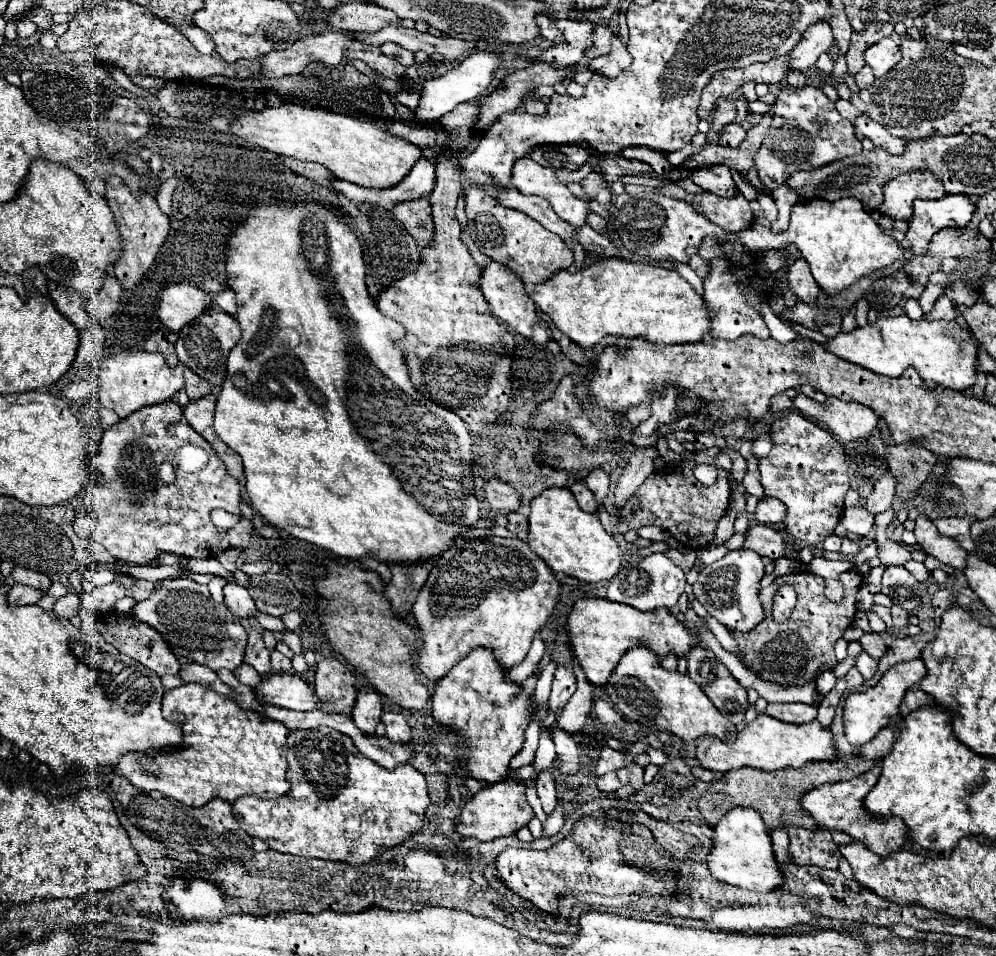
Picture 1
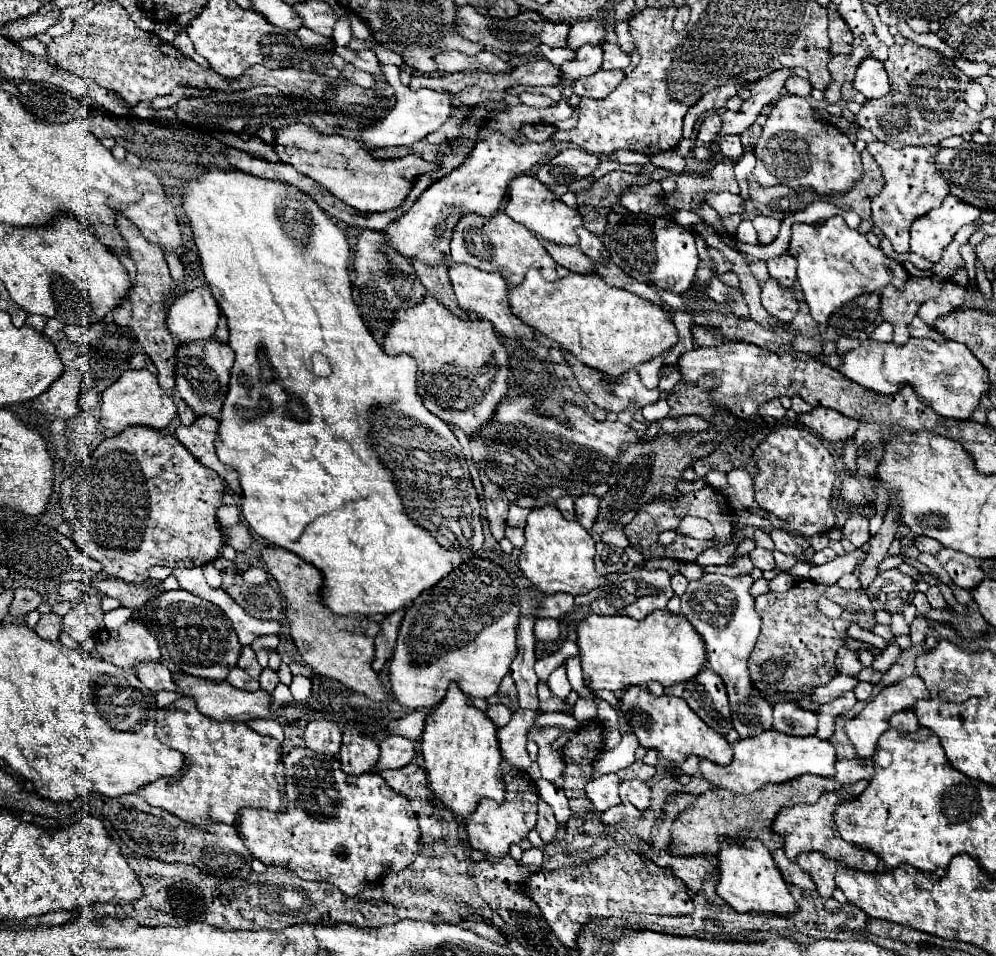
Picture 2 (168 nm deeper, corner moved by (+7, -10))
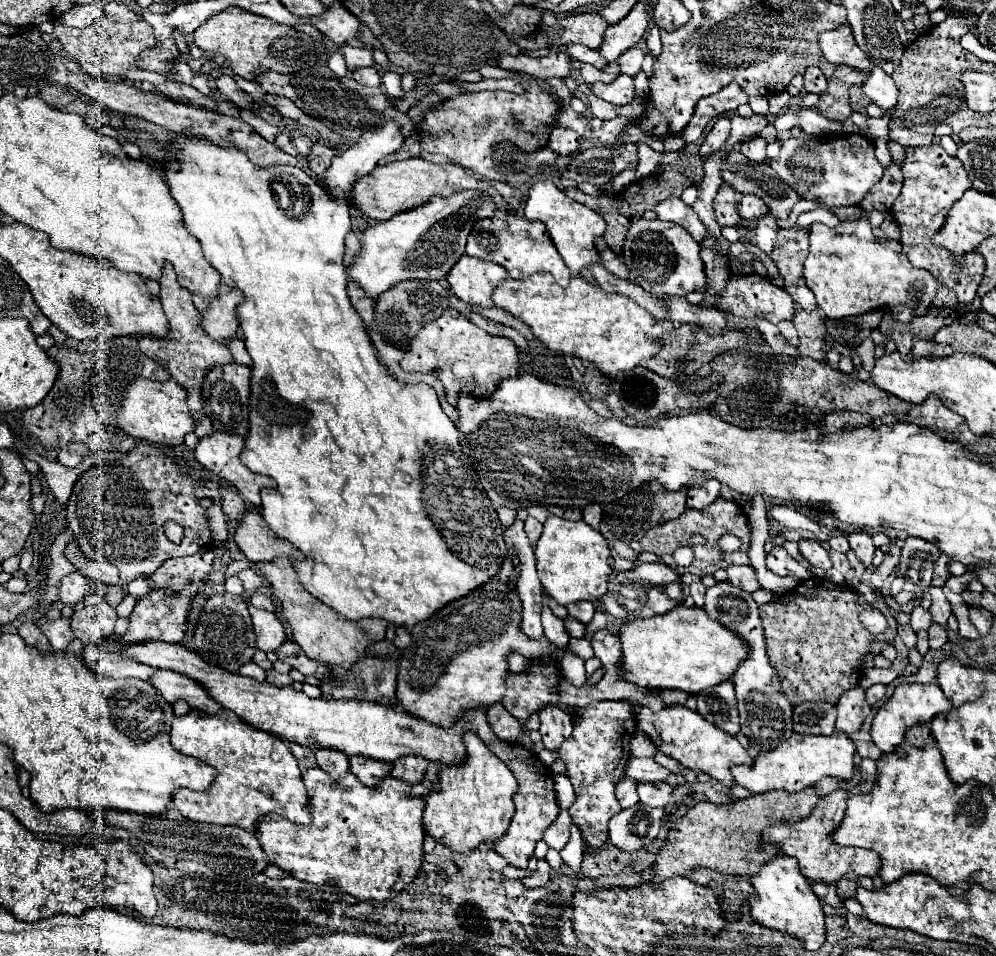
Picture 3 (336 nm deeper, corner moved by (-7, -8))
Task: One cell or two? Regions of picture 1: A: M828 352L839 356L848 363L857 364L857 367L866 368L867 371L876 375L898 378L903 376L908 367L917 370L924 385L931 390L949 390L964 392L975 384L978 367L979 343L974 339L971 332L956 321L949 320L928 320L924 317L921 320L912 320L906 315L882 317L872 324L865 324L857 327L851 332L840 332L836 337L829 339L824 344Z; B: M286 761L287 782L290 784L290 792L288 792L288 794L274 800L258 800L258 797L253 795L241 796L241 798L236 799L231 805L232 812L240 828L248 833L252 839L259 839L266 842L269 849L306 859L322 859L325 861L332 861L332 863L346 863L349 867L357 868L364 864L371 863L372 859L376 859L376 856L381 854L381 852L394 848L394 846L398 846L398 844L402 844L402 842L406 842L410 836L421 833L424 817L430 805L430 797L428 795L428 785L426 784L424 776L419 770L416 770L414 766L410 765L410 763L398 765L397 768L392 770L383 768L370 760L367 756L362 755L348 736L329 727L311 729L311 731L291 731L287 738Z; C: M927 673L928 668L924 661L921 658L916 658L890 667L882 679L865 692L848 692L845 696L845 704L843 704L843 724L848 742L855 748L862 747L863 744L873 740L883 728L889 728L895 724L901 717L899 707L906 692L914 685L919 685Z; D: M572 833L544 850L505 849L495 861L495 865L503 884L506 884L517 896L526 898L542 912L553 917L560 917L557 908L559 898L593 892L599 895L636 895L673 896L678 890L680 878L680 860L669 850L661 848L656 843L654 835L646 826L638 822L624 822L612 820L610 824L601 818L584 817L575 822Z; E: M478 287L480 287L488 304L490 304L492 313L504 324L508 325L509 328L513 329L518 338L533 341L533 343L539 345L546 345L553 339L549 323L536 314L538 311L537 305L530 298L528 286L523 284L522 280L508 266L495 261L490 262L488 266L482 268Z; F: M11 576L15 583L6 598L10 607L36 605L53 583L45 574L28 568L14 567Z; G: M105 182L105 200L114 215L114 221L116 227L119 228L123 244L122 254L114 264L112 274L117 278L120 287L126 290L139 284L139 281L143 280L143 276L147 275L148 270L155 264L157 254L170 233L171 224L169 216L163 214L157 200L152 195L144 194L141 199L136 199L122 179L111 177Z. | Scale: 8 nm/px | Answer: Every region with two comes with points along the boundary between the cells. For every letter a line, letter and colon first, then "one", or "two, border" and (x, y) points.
A: one
B: one
C: one
D: one
E: one
F: two, border (15, 583), (24, 583), (43, 593)
G: one

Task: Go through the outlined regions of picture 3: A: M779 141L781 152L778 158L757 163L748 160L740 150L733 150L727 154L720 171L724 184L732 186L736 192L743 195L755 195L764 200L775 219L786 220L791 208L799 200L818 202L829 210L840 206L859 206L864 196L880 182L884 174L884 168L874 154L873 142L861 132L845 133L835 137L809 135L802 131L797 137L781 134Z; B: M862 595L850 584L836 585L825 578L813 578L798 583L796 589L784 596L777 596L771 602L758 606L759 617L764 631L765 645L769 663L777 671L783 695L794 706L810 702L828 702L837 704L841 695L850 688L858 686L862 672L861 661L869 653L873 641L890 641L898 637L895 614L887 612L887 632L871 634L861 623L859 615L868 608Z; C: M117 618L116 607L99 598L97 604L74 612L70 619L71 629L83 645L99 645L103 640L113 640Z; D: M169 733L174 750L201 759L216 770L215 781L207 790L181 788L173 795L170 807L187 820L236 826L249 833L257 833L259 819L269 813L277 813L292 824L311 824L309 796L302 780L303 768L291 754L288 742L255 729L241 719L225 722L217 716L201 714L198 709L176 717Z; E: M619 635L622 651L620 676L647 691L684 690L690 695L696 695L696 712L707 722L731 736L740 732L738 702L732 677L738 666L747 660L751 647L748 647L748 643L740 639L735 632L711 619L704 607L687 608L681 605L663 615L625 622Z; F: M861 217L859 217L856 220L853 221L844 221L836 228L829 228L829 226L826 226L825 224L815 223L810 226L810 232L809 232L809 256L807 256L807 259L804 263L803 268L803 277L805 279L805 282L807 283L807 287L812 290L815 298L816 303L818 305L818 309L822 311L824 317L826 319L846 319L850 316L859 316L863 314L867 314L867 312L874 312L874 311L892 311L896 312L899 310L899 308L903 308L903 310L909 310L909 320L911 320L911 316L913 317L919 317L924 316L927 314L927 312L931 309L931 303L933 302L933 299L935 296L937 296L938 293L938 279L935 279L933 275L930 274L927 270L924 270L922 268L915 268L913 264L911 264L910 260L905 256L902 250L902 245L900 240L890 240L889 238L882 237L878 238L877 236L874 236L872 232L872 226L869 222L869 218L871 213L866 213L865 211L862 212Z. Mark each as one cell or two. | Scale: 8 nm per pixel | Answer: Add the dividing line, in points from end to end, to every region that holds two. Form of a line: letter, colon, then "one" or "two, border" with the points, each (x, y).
A: two, border (768, 161), (768, 165), (775, 174), (802, 199)
B: one
C: one
D: one
E: two, border (731, 679), (725, 679), (715, 685), (706, 687), (696, 695)
F: one

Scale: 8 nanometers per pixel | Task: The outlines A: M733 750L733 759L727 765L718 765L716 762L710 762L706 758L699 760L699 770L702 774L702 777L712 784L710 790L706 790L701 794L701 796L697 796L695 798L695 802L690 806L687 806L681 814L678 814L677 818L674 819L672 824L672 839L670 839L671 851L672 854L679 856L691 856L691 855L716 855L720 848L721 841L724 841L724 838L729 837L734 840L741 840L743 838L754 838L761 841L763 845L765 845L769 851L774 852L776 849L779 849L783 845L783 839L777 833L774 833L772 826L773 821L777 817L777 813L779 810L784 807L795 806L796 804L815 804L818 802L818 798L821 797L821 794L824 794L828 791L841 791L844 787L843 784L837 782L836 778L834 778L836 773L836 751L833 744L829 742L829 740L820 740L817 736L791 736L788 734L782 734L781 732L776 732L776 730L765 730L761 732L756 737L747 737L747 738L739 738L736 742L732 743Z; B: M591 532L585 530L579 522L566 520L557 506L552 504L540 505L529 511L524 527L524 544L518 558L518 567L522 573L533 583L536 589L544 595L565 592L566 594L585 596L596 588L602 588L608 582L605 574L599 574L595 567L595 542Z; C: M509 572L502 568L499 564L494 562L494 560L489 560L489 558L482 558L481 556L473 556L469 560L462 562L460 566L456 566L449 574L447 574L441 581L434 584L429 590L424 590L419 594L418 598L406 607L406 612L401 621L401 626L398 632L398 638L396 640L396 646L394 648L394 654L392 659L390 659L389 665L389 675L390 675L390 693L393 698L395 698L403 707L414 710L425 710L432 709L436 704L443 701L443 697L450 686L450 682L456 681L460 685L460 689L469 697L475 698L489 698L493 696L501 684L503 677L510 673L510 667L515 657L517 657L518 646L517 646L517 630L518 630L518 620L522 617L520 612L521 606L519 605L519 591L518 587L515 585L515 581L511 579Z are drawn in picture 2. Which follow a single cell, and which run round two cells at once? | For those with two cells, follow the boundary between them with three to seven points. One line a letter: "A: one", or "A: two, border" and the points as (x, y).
A: two, border (833, 778), (803, 773), (792, 780), (762, 785), (744, 794), (712, 787)
B: one
C: one

